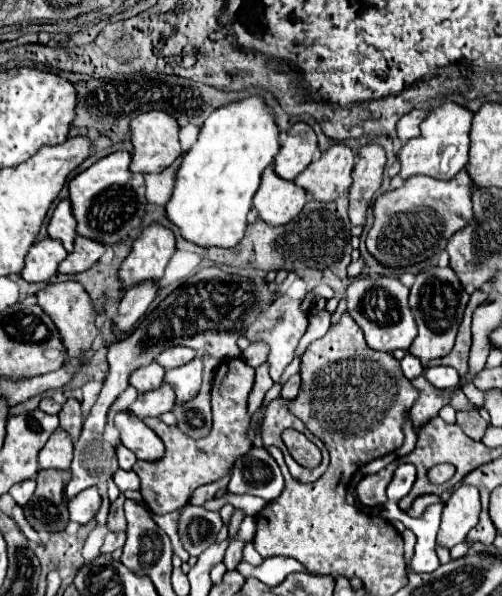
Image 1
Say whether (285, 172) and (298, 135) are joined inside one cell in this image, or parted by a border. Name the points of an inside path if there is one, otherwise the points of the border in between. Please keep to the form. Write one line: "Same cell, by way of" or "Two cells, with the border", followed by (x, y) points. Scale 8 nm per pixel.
Same cell, by way of (289, 166)

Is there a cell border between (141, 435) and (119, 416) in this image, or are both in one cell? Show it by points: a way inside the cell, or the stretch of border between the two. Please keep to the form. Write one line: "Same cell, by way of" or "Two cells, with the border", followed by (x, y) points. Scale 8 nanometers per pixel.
Same cell, by way of (130, 428)

